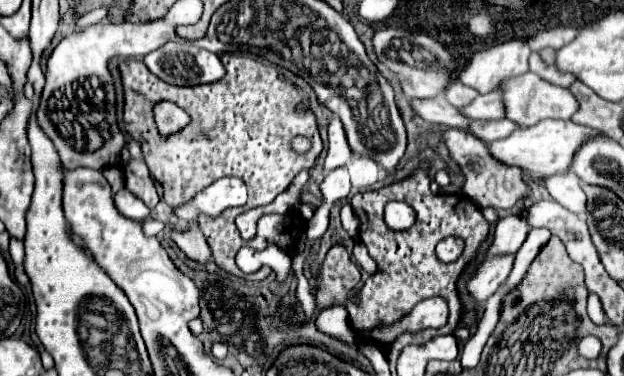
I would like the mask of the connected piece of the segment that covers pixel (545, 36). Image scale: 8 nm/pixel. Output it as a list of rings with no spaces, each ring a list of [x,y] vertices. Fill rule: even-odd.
[[[556,27],[556,29],[546,29],[546,31],[540,31],[534,39],[528,41],[530,49],[532,51],[538,51],[542,47],[552,47],[552,49],[558,49],[566,43],[570,43],[574,37],[576,37],[578,29],[574,27]]]

